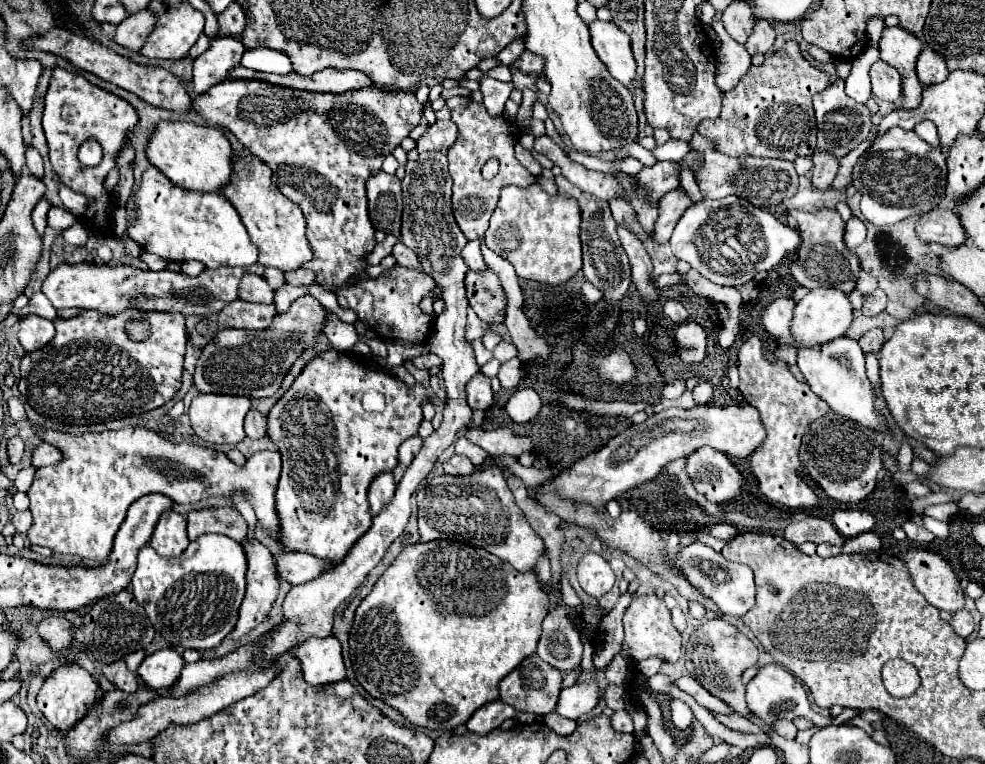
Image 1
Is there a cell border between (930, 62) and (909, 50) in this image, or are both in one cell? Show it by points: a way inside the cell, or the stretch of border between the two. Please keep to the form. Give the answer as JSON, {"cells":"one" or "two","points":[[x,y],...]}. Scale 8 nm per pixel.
{"cells":"two","points":[[925,88],[921,86],[918,79],[916,63],[922,49],[926,45]]}

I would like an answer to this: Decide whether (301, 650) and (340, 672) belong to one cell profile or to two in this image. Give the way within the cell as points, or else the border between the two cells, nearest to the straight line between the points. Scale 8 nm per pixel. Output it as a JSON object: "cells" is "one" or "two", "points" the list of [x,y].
{"cells":"one","points":[[319,657],[337,668]]}

